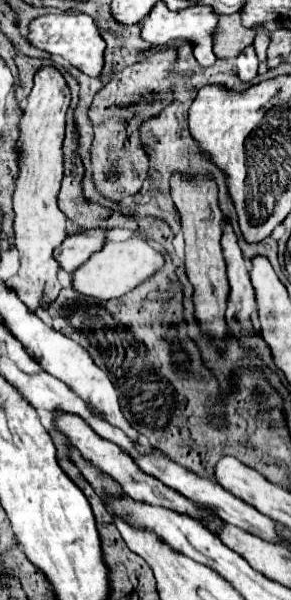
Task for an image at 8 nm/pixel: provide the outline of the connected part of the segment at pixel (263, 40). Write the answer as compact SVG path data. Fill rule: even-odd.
M255 25L255 31L257 31L257 37L255 37L253 45L255 45L255 53L257 53L259 63L263 63L267 59L265 53L267 53L267 47L269 47L269 35L261 29L261 25Z

